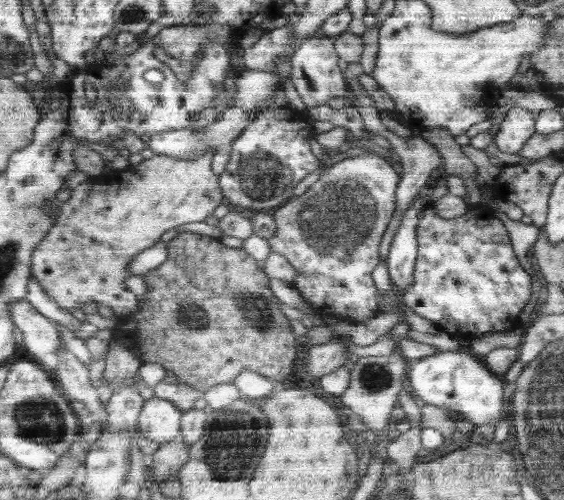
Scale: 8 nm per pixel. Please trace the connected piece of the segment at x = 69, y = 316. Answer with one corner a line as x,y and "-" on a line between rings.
34,272
31,283
29,283
29,294
27,298
41,314
48,316
57,323
67,326
67,328
73,330
73,332
75,332
75,329
79,328
79,326
83,326
84,322
76,319
69,309
59,304
59,302
46,291
46,288
43,288
43,285
34,275

